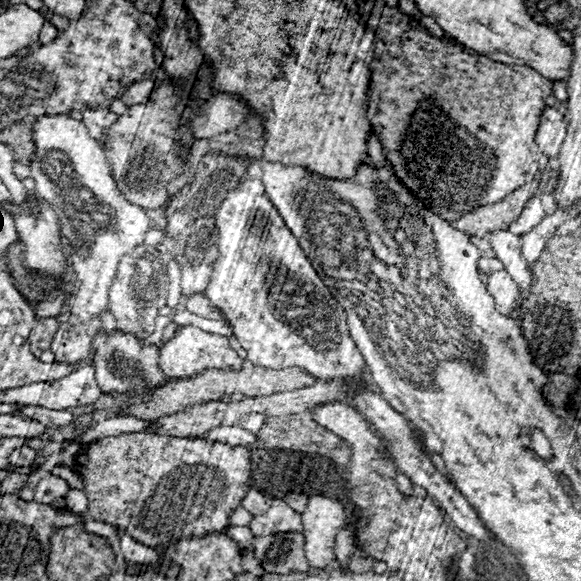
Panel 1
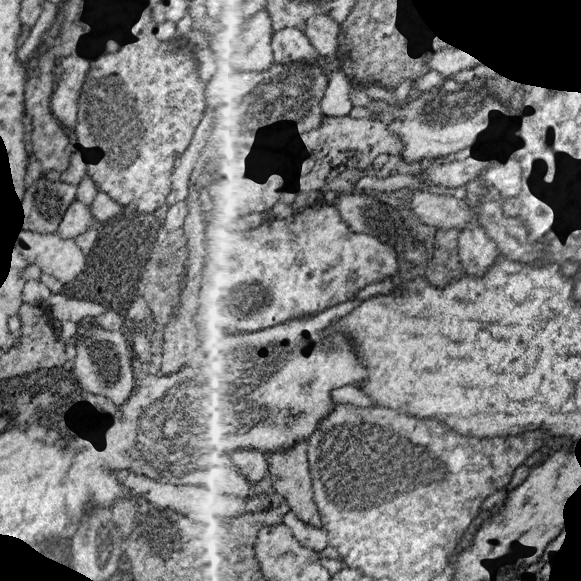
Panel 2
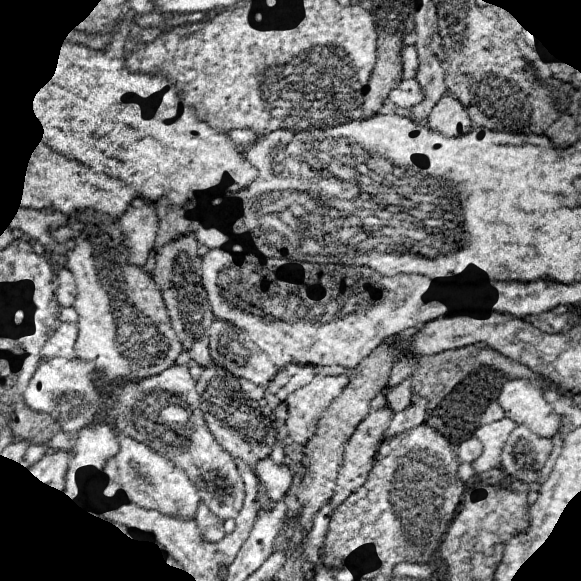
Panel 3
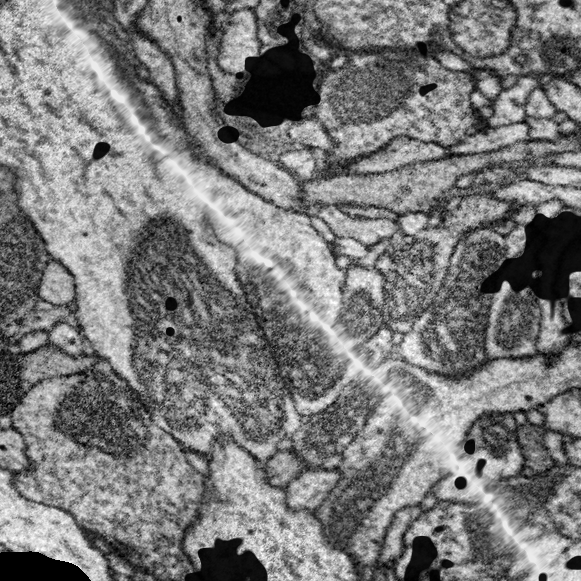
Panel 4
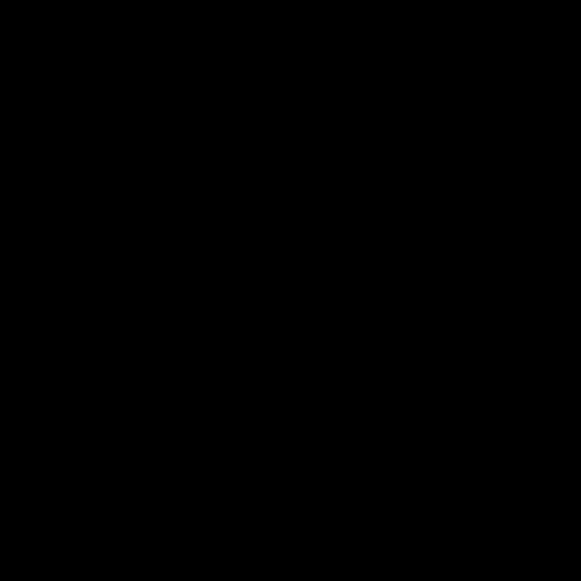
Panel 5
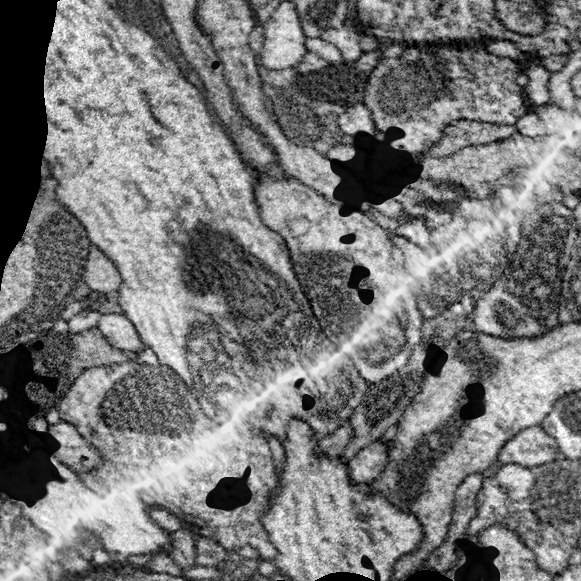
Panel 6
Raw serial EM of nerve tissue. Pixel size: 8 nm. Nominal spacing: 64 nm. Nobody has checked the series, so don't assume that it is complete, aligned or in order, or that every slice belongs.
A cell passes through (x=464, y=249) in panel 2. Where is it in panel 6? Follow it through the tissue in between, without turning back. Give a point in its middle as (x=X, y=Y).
(x=368, y=464)

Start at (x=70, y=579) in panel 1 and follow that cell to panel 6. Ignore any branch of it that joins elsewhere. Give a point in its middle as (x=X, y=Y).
(x=518, y=7)

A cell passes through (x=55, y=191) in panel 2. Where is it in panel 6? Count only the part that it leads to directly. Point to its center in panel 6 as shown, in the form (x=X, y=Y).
(x=322, y=7)

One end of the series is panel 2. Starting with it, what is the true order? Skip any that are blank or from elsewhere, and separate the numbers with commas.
2, 1, 3, 4, 6

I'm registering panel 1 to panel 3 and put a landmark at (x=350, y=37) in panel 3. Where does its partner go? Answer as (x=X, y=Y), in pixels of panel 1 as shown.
(x=512, y=161)

